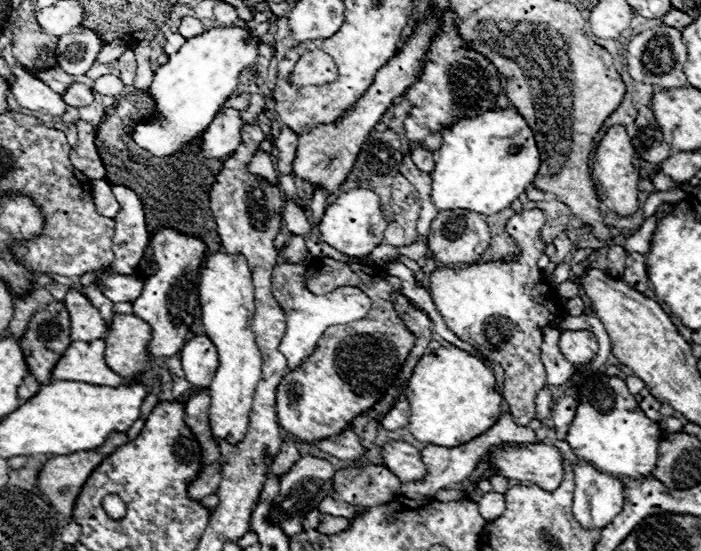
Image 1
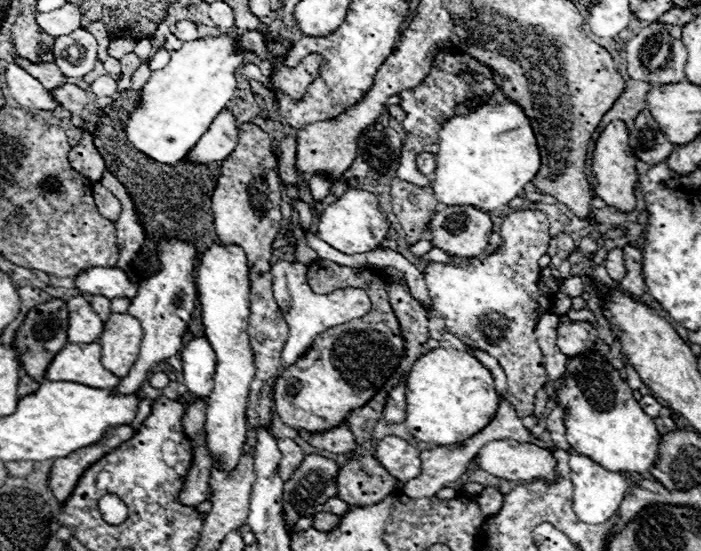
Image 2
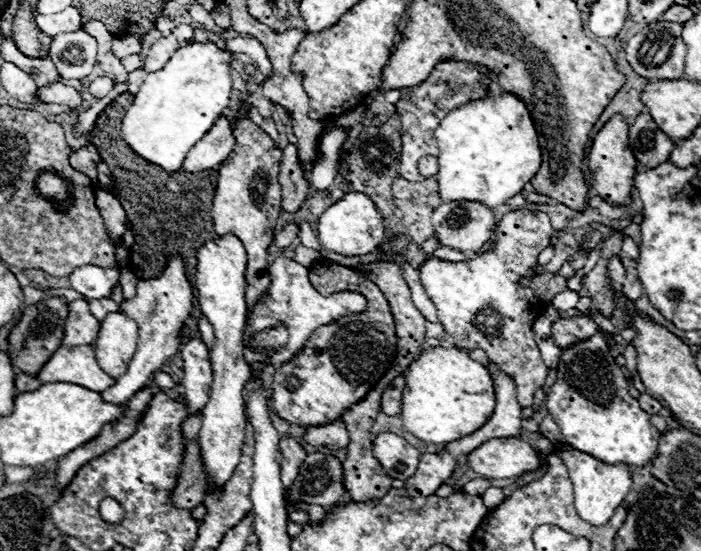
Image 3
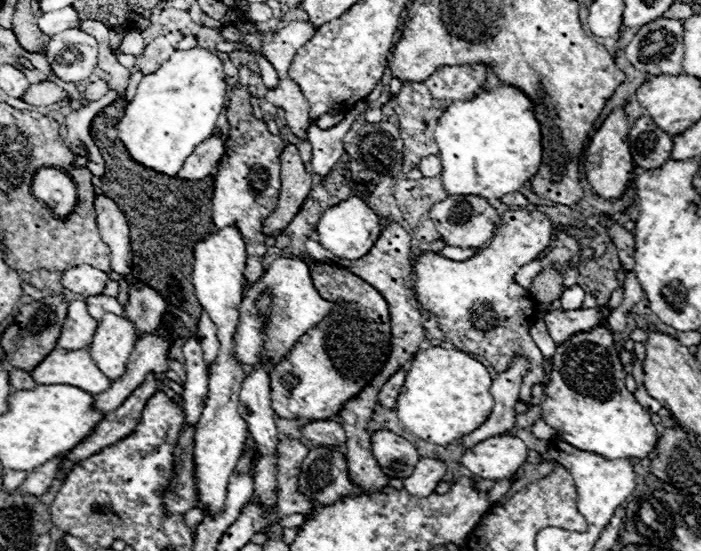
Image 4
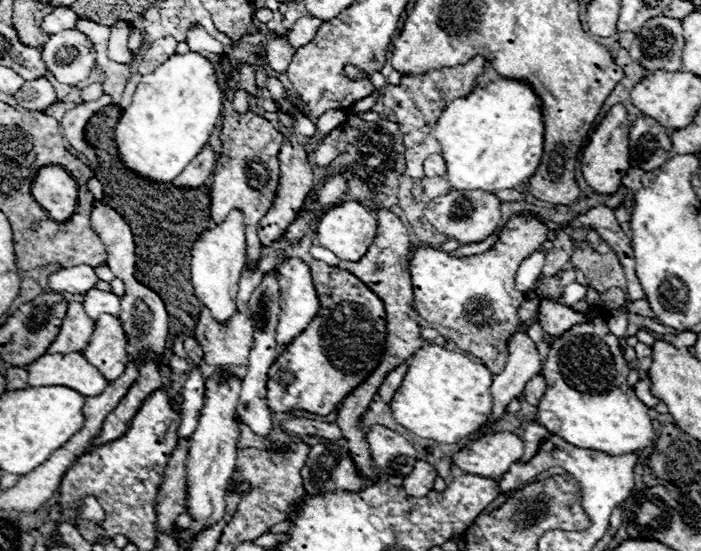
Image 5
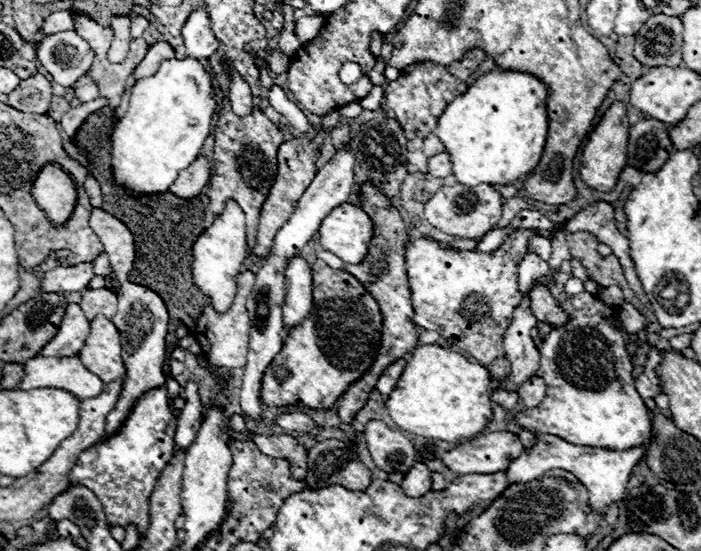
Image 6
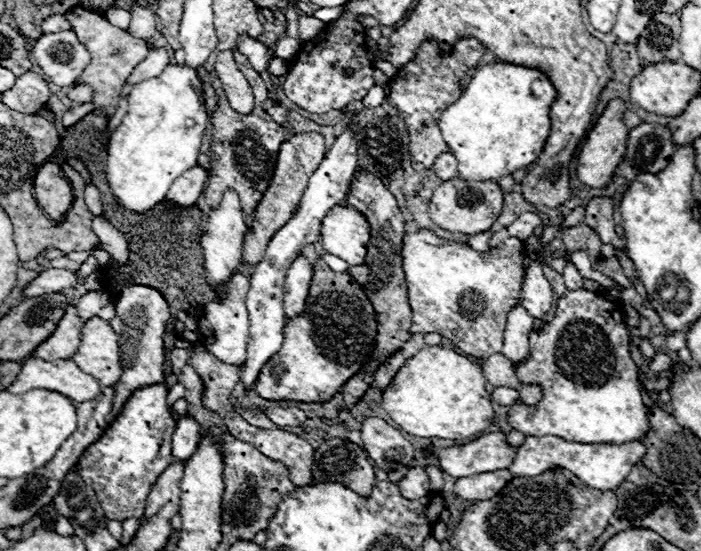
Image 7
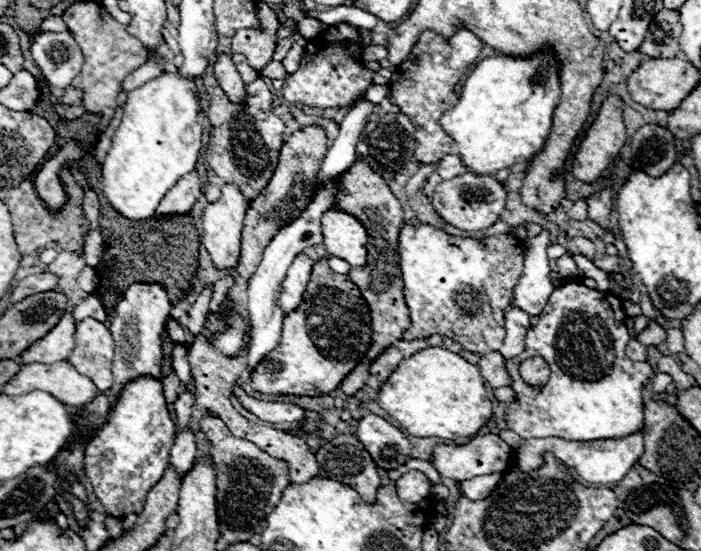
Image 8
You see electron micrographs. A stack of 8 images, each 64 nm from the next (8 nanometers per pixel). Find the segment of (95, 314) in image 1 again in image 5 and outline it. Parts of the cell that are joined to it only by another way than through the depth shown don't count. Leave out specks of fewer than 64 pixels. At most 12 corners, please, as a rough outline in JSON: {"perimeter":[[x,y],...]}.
{"perimeter":[[70,302],[48,352],[82,352],[94,322],[82,302]]}

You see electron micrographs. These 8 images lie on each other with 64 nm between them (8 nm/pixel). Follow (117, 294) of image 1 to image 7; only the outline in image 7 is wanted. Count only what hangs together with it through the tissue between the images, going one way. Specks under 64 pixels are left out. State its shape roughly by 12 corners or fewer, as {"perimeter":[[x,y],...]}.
{"perimeter":[[88,256],[78,272],[50,268],[24,290],[26,298],[74,288],[98,268]]}

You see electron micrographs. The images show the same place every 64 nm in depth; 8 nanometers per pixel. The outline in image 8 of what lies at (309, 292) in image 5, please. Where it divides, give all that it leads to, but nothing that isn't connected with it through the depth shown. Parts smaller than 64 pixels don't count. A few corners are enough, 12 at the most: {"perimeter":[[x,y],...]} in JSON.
{"perimeter":[[300,254],[282,282],[286,314],[300,306],[314,262]]}

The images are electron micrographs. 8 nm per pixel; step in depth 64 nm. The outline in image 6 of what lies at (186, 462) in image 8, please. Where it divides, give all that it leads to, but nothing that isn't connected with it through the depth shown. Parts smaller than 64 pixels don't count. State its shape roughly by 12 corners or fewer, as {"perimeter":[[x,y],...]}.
{"perimeter":[[198,382],[184,388],[176,450],[186,450],[202,420]]}

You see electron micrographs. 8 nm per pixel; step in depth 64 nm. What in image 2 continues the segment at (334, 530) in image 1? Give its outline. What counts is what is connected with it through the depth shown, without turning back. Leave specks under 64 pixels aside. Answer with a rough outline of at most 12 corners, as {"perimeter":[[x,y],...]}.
{"perimeter":[[328,512],[314,514],[314,528],[330,532],[340,518]]}

